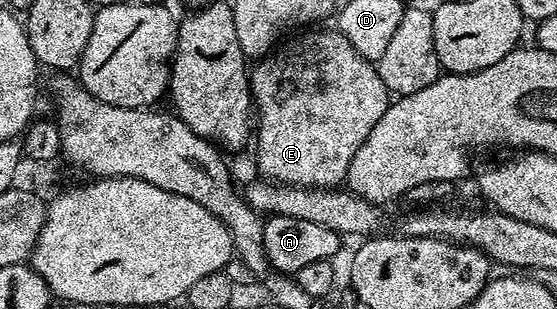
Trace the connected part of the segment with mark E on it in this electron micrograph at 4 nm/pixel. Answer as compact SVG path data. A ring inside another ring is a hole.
M317 29L294 34L294 39L286 47L278 46L272 53L258 58L249 71L249 89L253 96L256 119L256 174L275 183L286 183L288 187L337 189L345 183L351 157L355 157L359 145L367 141L367 133L375 129L375 121L387 113L391 93L387 85L383 85L376 66L355 53L355 45L351 45L351 41L347 41L340 31L313 30Z

